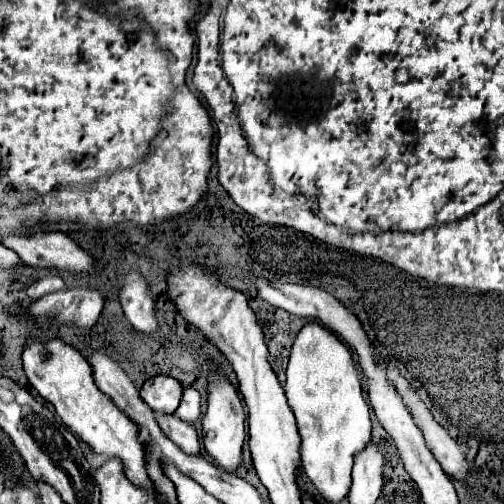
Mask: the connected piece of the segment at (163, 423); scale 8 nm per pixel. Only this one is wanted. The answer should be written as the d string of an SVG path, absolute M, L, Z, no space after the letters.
M161 415L159 417L159 427L171 441L175 441L175 445L179 449L183 449L183 453L199 455L201 447L199 447L199 435L197 435L195 427L177 419L175 415Z

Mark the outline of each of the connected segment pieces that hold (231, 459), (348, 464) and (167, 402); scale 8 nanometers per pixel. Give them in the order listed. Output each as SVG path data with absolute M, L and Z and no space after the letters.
M213 375L209 383L207 411L203 415L203 445L207 453L215 459L217 467L225 473L235 473L243 459L243 441L245 441L245 413L241 407L241 399L235 387L225 381L221 375Z
M309 321L297 333L287 365L285 393L301 435L303 469L319 493L337 503L349 493L355 453L371 439L371 419L355 359L339 335L323 323Z
M155 375L143 383L141 397L153 411L173 413L181 403L183 387L169 375Z

